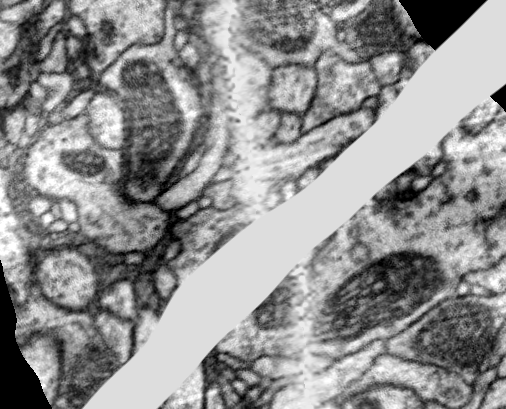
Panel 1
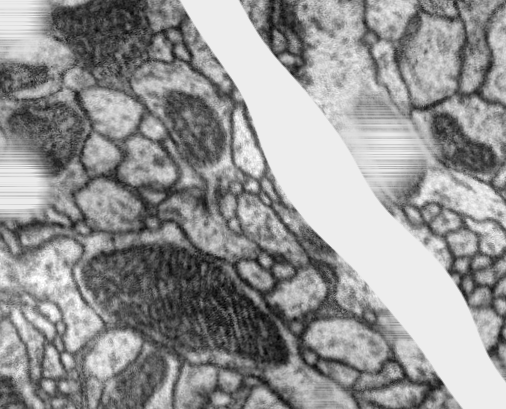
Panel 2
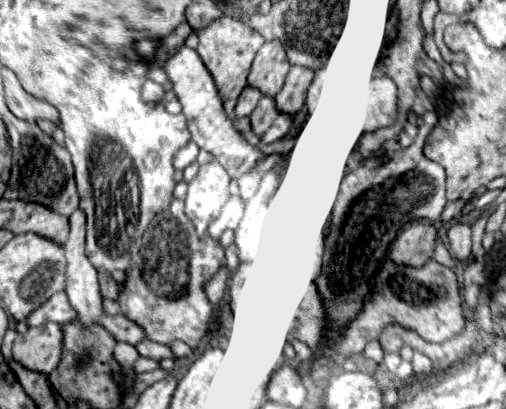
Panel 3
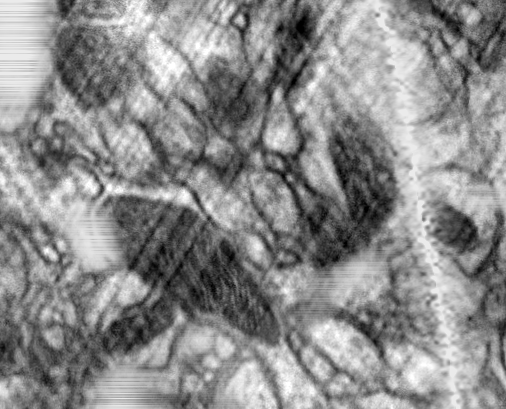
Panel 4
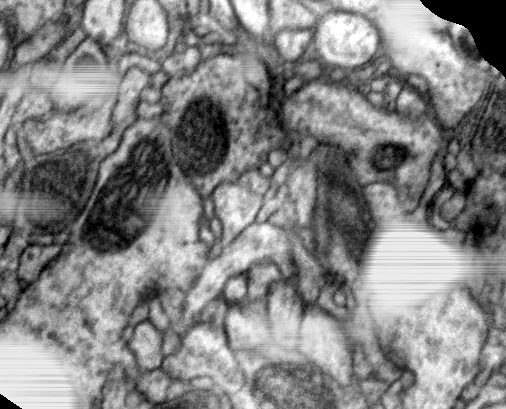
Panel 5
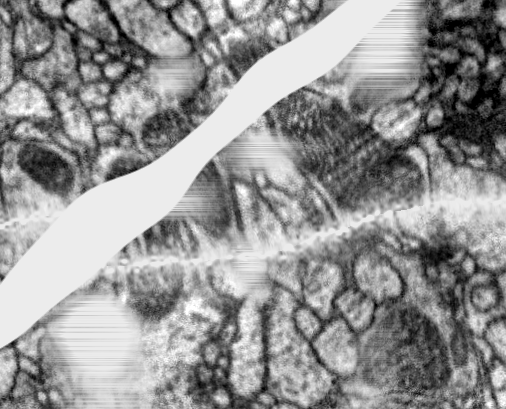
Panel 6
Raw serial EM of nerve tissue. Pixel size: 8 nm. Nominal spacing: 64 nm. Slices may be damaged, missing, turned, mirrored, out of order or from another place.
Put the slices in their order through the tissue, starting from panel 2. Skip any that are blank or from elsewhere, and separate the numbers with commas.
2, 4, 6, 3, 1, 5

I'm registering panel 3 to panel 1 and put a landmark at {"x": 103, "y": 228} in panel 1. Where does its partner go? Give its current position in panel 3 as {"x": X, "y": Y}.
{"x": 347, "y": 336}

